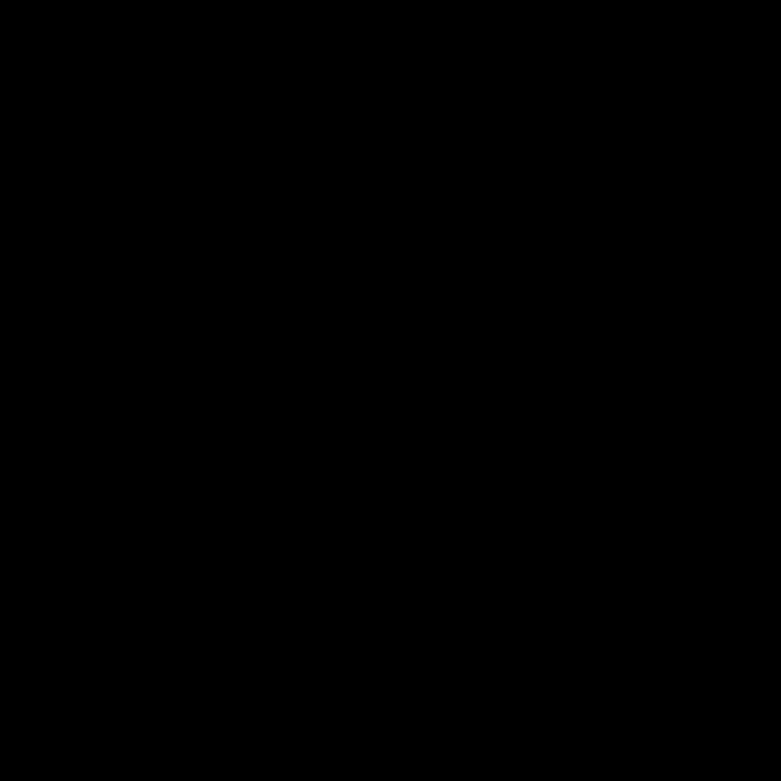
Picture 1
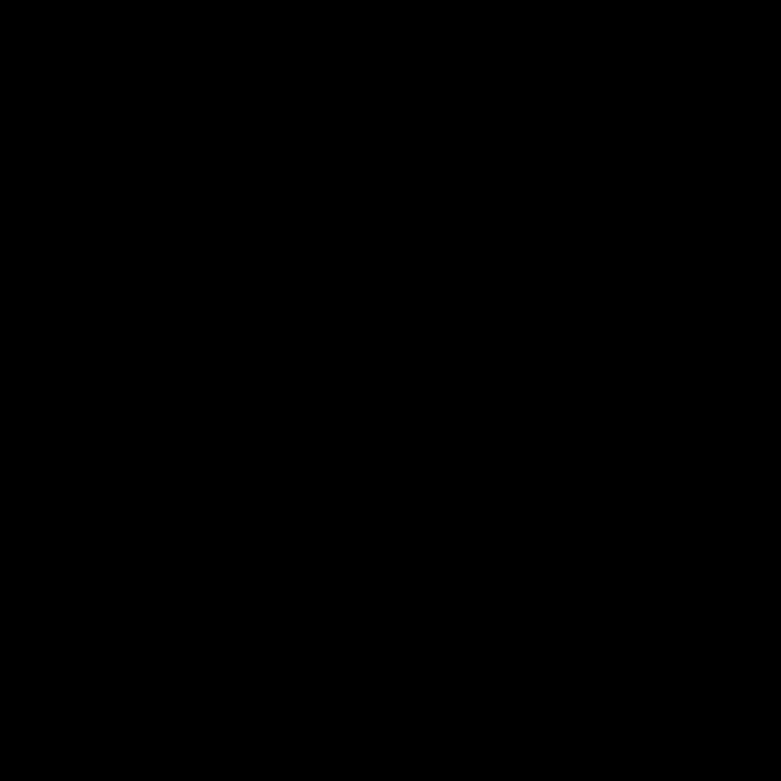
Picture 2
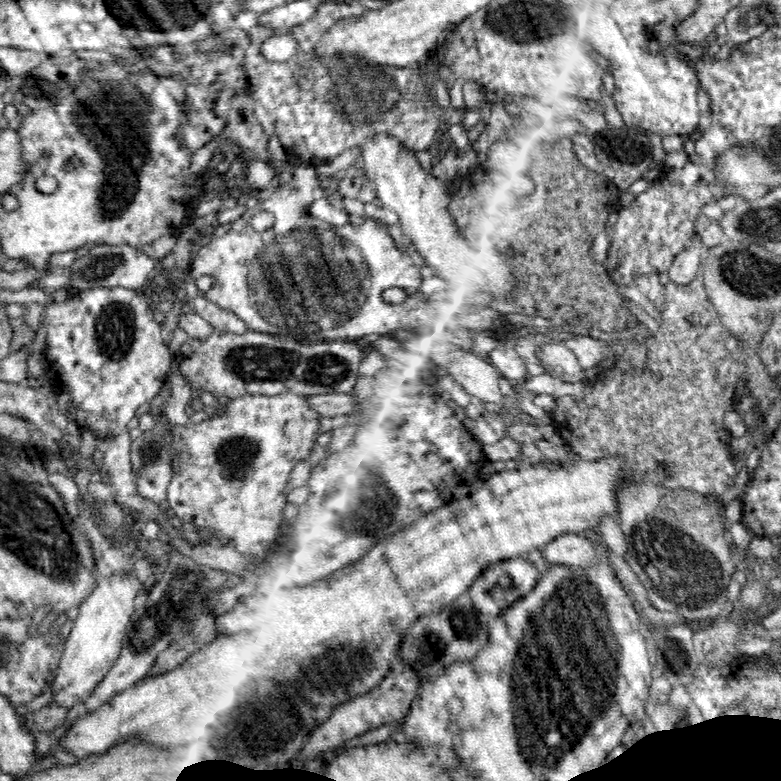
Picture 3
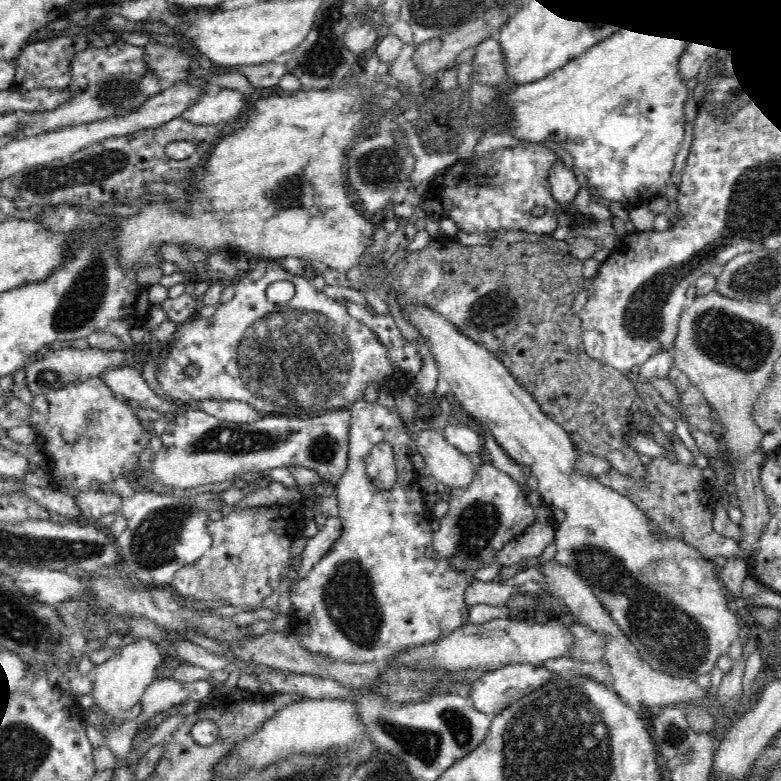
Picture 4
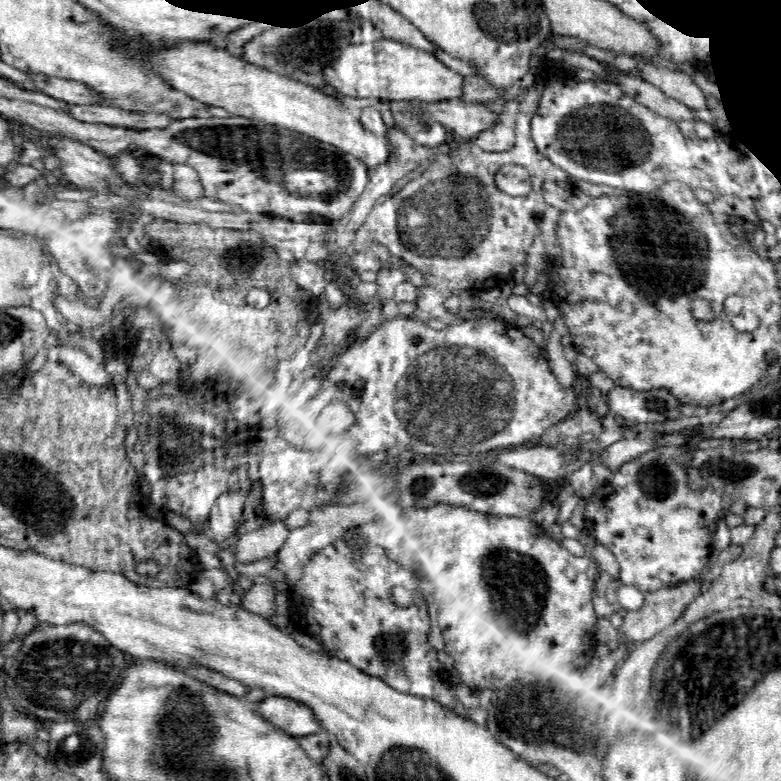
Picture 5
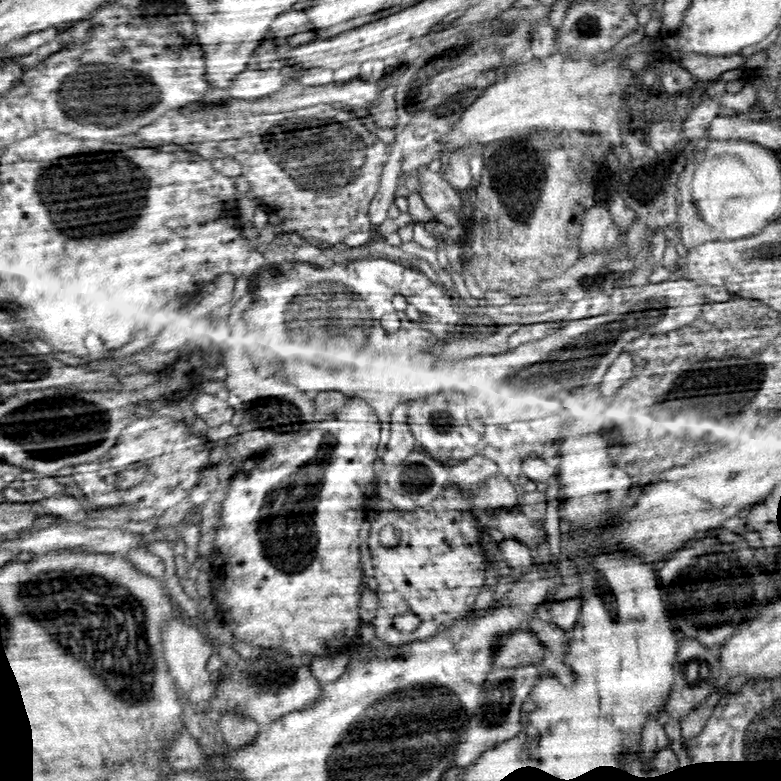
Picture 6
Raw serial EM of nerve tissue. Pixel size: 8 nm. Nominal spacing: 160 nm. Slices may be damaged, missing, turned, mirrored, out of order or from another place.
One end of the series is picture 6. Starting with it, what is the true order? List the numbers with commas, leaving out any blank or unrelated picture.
6, 5, 3, 4

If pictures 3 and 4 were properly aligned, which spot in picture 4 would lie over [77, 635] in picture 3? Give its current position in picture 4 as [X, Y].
[83, 725]

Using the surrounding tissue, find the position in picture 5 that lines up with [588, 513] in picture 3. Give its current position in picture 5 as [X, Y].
[155, 646]

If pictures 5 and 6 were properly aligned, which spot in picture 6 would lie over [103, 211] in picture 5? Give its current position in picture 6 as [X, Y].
[632, 109]

